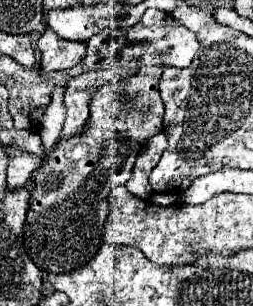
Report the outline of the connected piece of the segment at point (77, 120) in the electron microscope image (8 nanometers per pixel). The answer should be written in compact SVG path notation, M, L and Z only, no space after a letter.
M66 89L64 95L64 103L66 103L66 121L64 121L64 129L62 129L62 137L72 137L74 133L82 131L86 121L88 121L88 107L90 107L90 99L96 93L96 89L88 89L88 91L78 91L78 89Z

